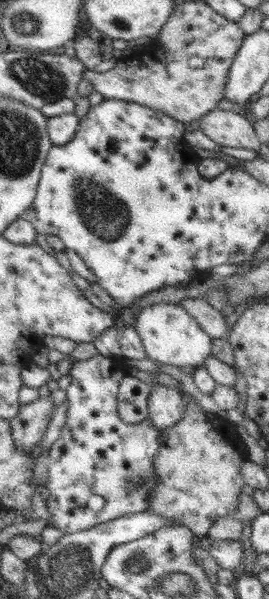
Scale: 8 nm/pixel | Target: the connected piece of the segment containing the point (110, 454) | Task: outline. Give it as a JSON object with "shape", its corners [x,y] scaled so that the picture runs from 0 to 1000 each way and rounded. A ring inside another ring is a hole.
{"shape":[[[342,594],[268,608],[257,628],[268,638],[253,644],[245,706],[230,715],[223,731],[178,750],[178,831],[164,831],[175,851],[201,865],[201,878],[234,891],[268,891],[294,885],[342,881],[383,871],[446,865],[468,858],[513,858],[550,850],[550,830],[587,808],[576,765],[591,755],[595,723],[554,699],[476,710],[446,701],[439,693],[439,648],[446,636],[472,624],[468,609],[454,599],[379,594]],[[342,828],[375,828],[390,845],[375,855],[327,845]]]}

